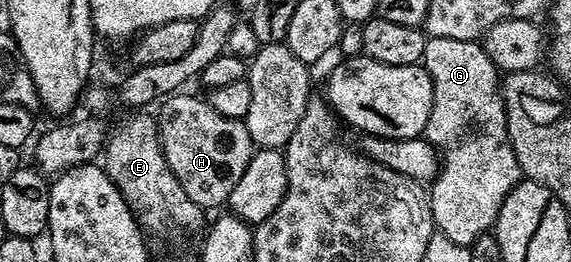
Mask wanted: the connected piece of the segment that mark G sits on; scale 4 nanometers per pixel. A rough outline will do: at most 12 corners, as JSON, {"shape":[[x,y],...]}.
{"shape":[[430,37],[438,235],[470,246],[521,179],[482,43]]}

